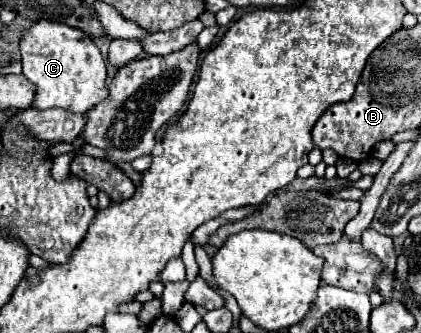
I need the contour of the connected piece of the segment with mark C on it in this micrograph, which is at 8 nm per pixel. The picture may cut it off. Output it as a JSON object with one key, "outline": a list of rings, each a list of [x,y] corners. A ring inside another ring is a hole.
{"outline":[[[36,21],[20,39],[22,67],[28,81],[36,85],[36,109],[62,107],[72,113],[86,113],[106,99],[106,63],[92,37],[64,23]]]}

